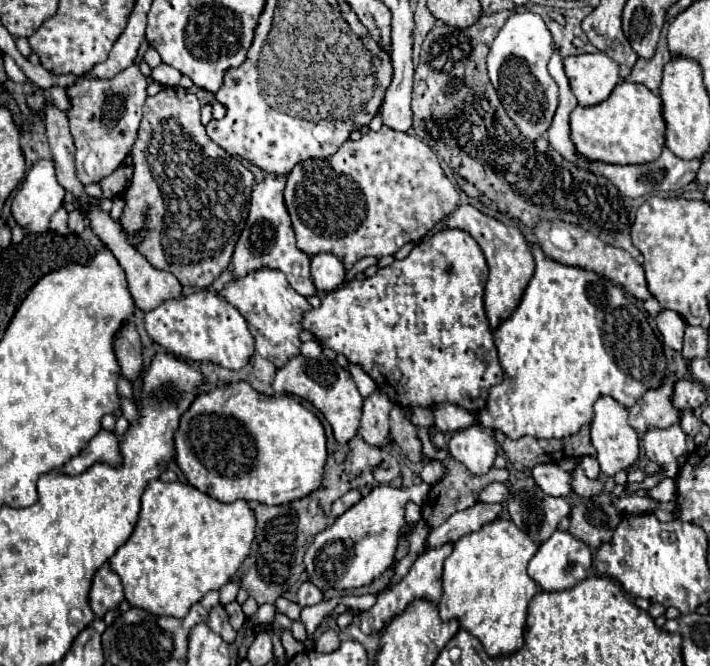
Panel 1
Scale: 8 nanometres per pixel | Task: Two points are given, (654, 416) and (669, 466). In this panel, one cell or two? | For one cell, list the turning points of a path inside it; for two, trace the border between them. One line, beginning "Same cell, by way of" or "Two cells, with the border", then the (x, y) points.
Two cells, with the border (640, 440), (649, 432), (649, 429), (666, 429), (671, 427), (671, 425), (676, 425), (679, 423)

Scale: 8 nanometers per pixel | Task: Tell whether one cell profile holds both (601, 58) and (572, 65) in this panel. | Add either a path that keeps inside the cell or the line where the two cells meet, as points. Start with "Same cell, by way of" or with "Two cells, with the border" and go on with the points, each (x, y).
Same cell, by way of (588, 75)

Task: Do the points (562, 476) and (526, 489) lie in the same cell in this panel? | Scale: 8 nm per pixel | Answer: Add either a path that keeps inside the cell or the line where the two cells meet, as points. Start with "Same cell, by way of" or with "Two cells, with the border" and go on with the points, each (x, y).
Two cells, with the border (530, 476), (533, 478), (533, 481), (537, 484), (537, 487), (541, 488), (547, 495), (559, 496), (569, 499)

